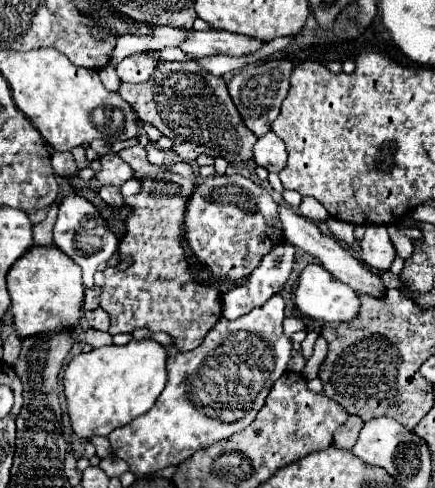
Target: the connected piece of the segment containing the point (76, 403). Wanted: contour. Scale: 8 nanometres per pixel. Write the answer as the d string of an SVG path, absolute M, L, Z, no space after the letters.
M152 338L130 340L124 346L110 344L74 356L64 372L64 394L74 434L80 438L108 436L114 428L146 414L168 382L166 362L166 348Z

